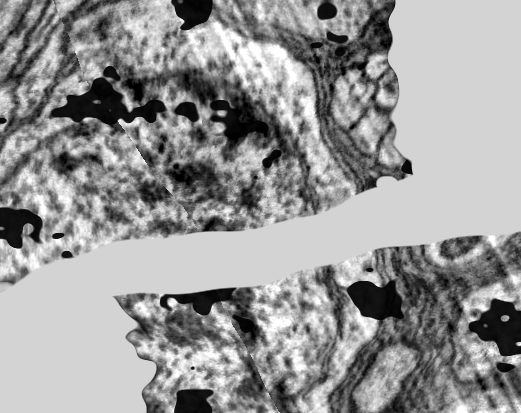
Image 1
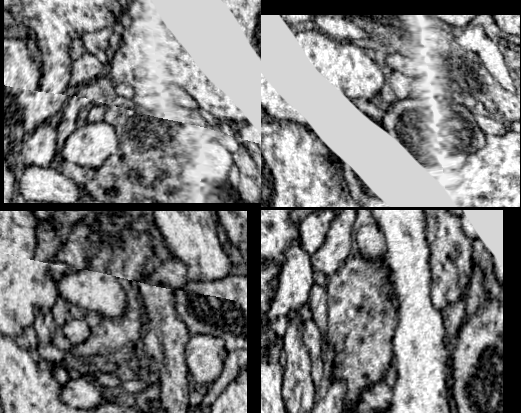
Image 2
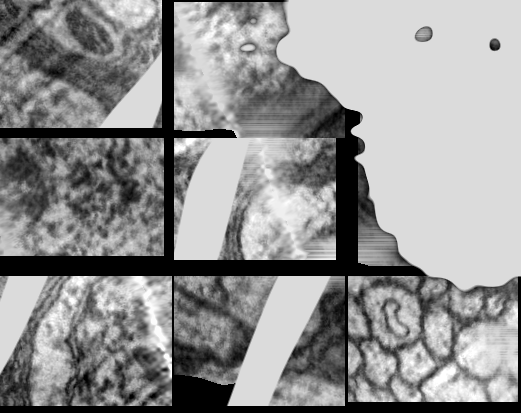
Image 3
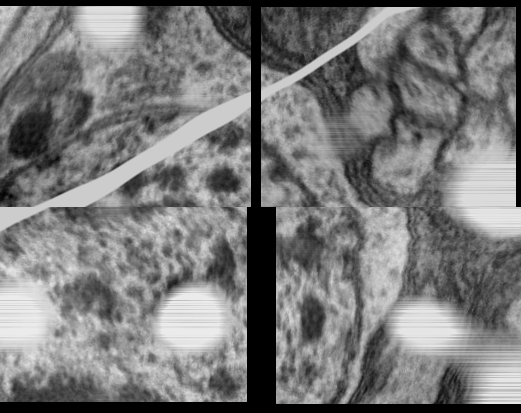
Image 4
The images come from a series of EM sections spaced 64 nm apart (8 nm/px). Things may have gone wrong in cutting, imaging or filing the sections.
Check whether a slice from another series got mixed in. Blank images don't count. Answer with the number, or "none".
2

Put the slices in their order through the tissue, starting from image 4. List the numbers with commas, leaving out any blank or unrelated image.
4, 1, 3

